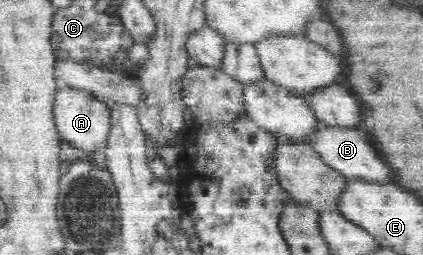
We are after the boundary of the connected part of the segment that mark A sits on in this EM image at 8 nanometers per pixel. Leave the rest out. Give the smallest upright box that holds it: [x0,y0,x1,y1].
[53,86,117,153]

